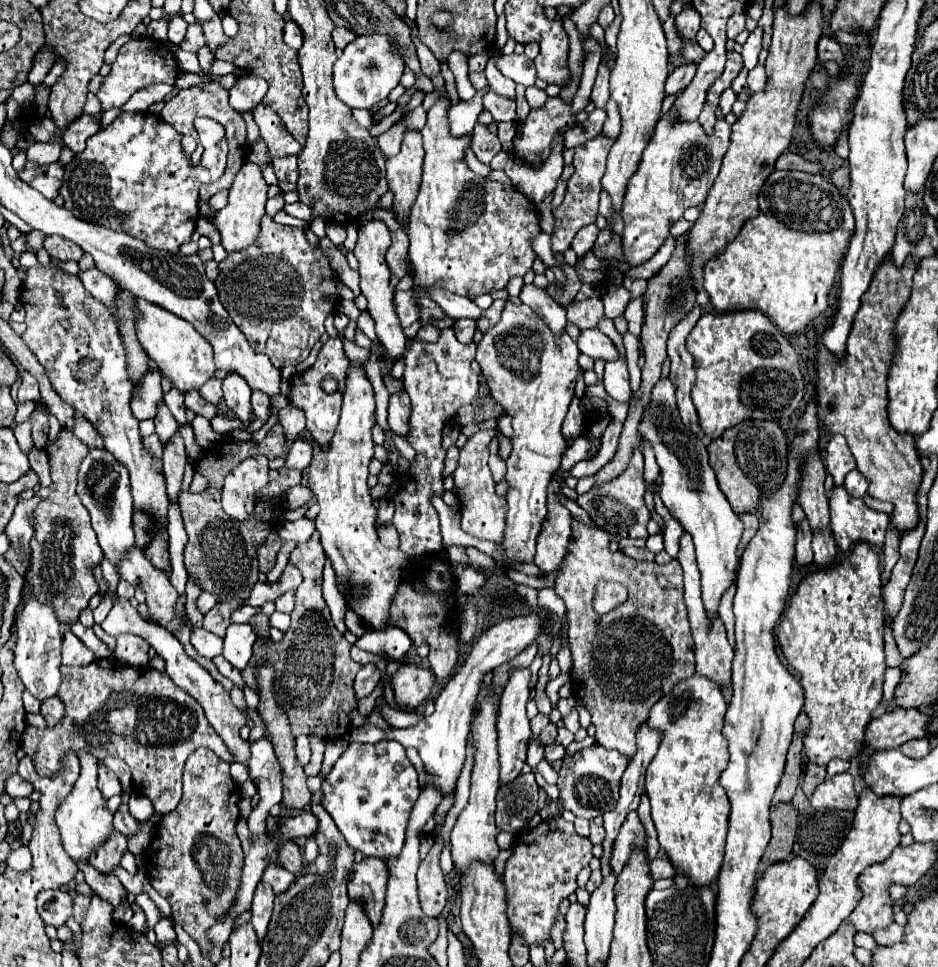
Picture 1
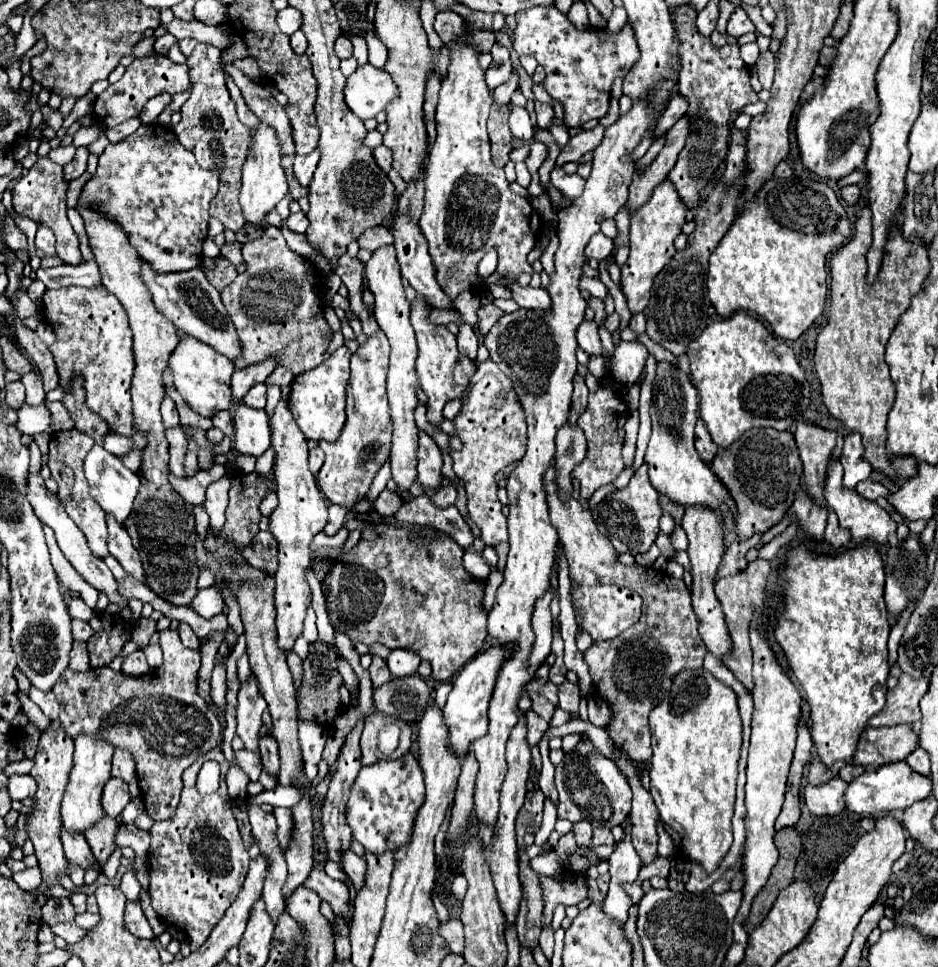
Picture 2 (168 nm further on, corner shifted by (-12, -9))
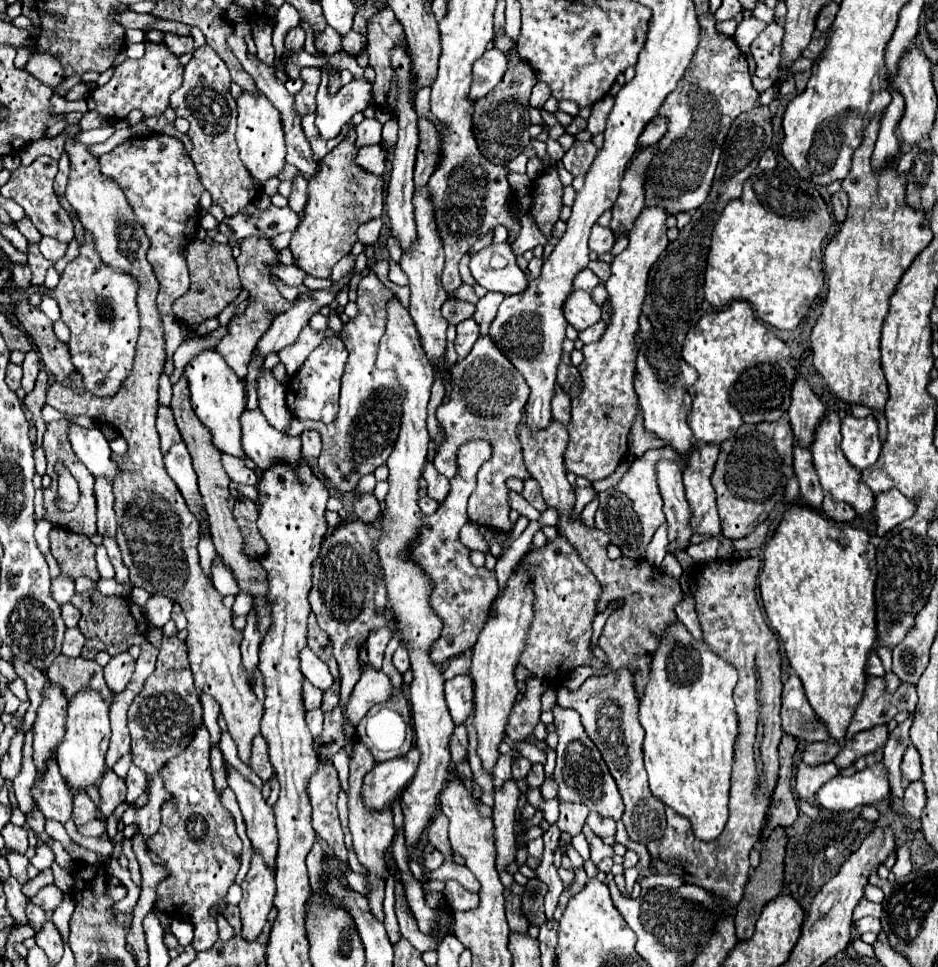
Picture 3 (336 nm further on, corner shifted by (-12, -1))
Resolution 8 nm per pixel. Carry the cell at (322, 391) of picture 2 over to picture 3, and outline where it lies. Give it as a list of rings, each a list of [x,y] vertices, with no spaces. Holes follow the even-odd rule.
[[[326,338],[316,350],[310,352],[302,368],[290,378],[286,386],[286,404],[292,416],[300,420],[320,420],[324,424],[330,424],[332,420],[336,420],[340,378],[342,378],[346,360],[348,360],[348,352],[340,338]]]

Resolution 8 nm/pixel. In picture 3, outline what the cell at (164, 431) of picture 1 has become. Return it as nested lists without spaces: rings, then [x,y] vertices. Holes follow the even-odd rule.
[[[162,372],[162,376],[160,376],[158,396],[160,396],[160,404],[170,406],[170,400],[172,400],[172,384],[170,384],[170,380],[168,380],[168,374],[166,374],[166,372]]]

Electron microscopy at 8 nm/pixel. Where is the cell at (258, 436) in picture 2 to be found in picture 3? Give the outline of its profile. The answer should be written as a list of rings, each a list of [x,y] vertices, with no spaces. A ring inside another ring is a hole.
[[[246,410],[240,422],[244,452],[260,470],[268,470],[272,464],[302,464],[300,438],[290,438],[282,432],[276,432],[260,410]]]

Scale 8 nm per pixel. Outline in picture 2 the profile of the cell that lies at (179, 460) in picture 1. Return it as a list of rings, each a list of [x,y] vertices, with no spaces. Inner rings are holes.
[[[170,428],[166,430],[166,438],[170,442],[170,470],[174,476],[178,478],[186,478],[184,472],[184,458],[186,458],[186,436],[182,432],[182,428]]]

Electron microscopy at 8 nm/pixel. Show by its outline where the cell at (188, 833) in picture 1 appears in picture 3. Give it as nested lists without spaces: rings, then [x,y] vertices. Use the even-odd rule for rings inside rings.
[[[204,724],[196,730],[192,744],[188,744],[180,756],[174,756],[168,764],[164,764],[160,776],[164,780],[164,788],[174,794],[174,800],[168,800],[162,806],[162,826],[158,834],[148,840],[150,852],[160,856],[170,870],[170,878],[158,884],[156,908],[170,918],[188,918],[194,924],[194,950],[208,950],[218,940],[216,916],[208,910],[212,904],[218,904],[220,912],[226,908],[224,896],[238,874],[242,842],[236,836],[232,814],[220,804],[214,790],[210,770],[210,736]]]

